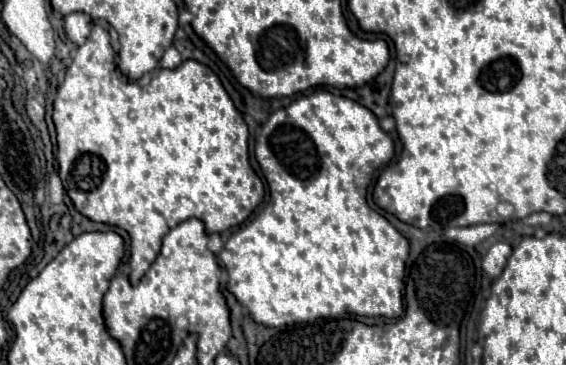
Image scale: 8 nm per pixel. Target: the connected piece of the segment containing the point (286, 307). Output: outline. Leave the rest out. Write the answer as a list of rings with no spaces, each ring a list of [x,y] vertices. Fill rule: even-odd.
[[[320,90],[318,94],[312,92],[308,96],[294,100],[288,108],[276,110],[268,118],[268,122],[262,126],[260,136],[256,138],[256,150],[254,152],[256,152],[256,158],[262,166],[266,182],[270,186],[270,204],[266,204],[264,210],[252,222],[248,222],[240,230],[236,230],[228,238],[228,242],[224,244],[222,252],[218,254],[219,261],[228,270],[228,290],[238,298],[238,302],[242,306],[246,306],[250,310],[252,318],[260,324],[266,324],[266,326],[284,326],[284,324],[296,324],[296,322],[312,322],[318,318],[344,318],[344,316],[386,316],[386,318],[394,318],[394,316],[402,316],[404,314],[404,306],[402,306],[404,282],[402,282],[402,278],[404,278],[404,268],[406,268],[410,244],[382,214],[372,210],[368,206],[368,200],[366,200],[368,184],[374,176],[374,170],[388,164],[394,156],[394,140],[388,132],[384,132],[380,128],[380,122],[374,116],[374,112],[368,110],[366,106],[350,100],[350,98],[334,96],[326,90]]]

